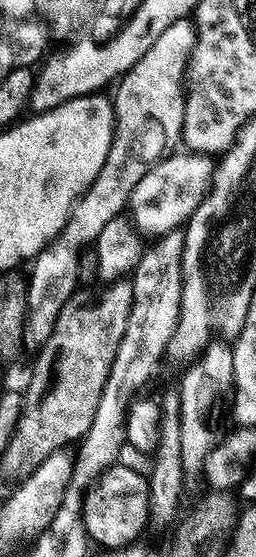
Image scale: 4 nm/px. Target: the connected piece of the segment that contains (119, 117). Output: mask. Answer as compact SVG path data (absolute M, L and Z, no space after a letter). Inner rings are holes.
M190 17L178 18L157 40L149 52L124 72L114 87L115 131L109 144L109 156L97 172L97 180L73 204L65 228L30 263L31 279L25 285L25 319L23 342L38 348L49 340L53 324L61 316L68 300L80 289L81 255L94 247L101 236L101 228L109 220L120 217L128 209L133 190L150 169L168 153L167 141L171 133L182 131L185 120L185 75L187 61L195 46L195 27ZM80 253L80 254L79 254Z

